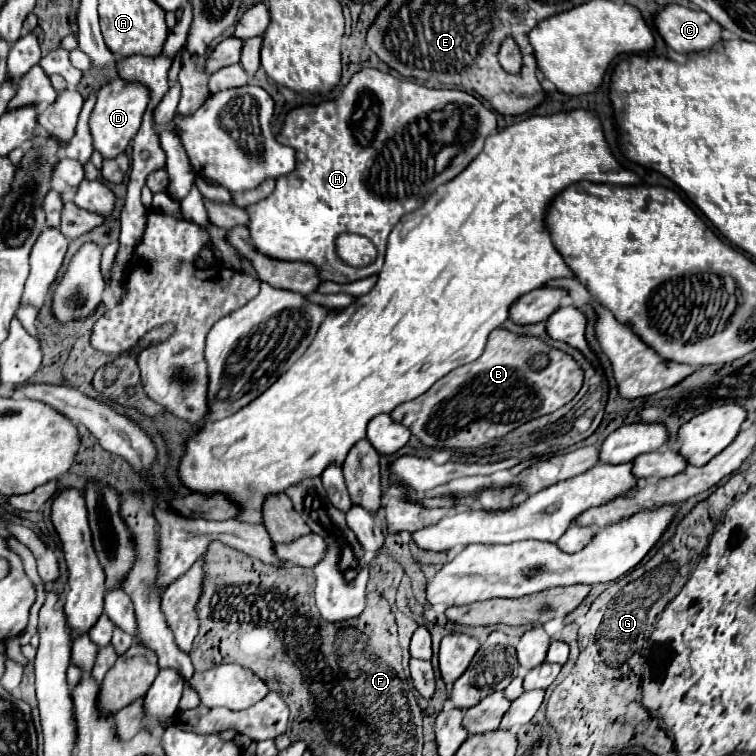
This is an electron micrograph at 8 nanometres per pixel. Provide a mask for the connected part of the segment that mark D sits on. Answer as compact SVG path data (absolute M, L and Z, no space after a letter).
M115 78L99 90L97 104L91 112L89 126L93 136L93 146L103 154L103 158L113 158L121 154L135 132L141 126L141 118L149 106L149 90L139 82L125 82L123 78Z

